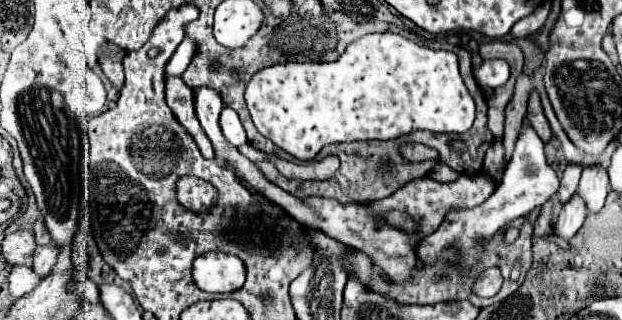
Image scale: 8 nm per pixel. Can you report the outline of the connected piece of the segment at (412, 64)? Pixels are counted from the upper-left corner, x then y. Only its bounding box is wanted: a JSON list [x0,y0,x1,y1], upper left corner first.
[245,33,475,159]

